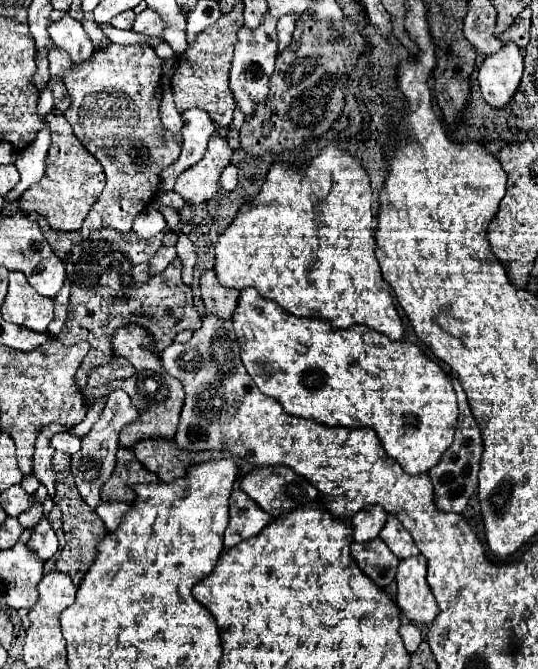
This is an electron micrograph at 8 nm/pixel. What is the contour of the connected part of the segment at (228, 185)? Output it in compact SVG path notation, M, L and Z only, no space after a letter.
M228 165L228 167L222 171L222 175L220 175L220 187L226 189L226 191L232 191L232 189L236 187L236 175L238 175L236 167L234 167L234 165Z

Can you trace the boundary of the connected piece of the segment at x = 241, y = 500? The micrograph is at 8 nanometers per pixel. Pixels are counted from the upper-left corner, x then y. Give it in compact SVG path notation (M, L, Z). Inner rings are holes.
M236 489L230 495L230 523L224 533L224 547L230 549L240 541L254 537L268 521L270 515L264 513L246 493Z

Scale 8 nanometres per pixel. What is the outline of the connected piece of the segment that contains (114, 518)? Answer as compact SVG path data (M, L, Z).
M102 501L98 507L96 507L96 513L98 517L104 521L106 529L108 531L114 531L122 519L122 515L130 509L128 503L120 503L120 501Z

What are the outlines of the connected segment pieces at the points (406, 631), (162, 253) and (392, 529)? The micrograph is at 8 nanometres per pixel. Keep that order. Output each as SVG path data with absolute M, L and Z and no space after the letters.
M404 623L400 627L400 637L408 649L408 653L414 653L422 641L422 635L420 635L420 629L414 625L414 623Z
M160 247L156 255L148 261L148 273L162 273L174 259L176 259L174 247Z
M388 517L380 539L388 545L388 549L398 557L398 559L406 559L406 557L414 557L418 555L418 549L410 537L410 533L402 527L402 523L396 521L396 517Z

